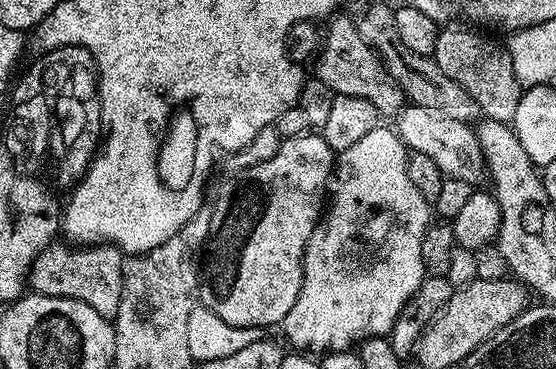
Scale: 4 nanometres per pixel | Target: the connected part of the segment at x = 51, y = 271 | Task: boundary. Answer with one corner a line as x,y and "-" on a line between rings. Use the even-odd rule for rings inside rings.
56,243
45,244
32,259
32,270
28,273
28,285
31,292
81,301
94,307
94,311
98,311
98,315
109,319
115,318
124,286
125,254
121,253
116,246
107,243
92,243
87,247
78,247
82,249
71,249
68,245
52,244

